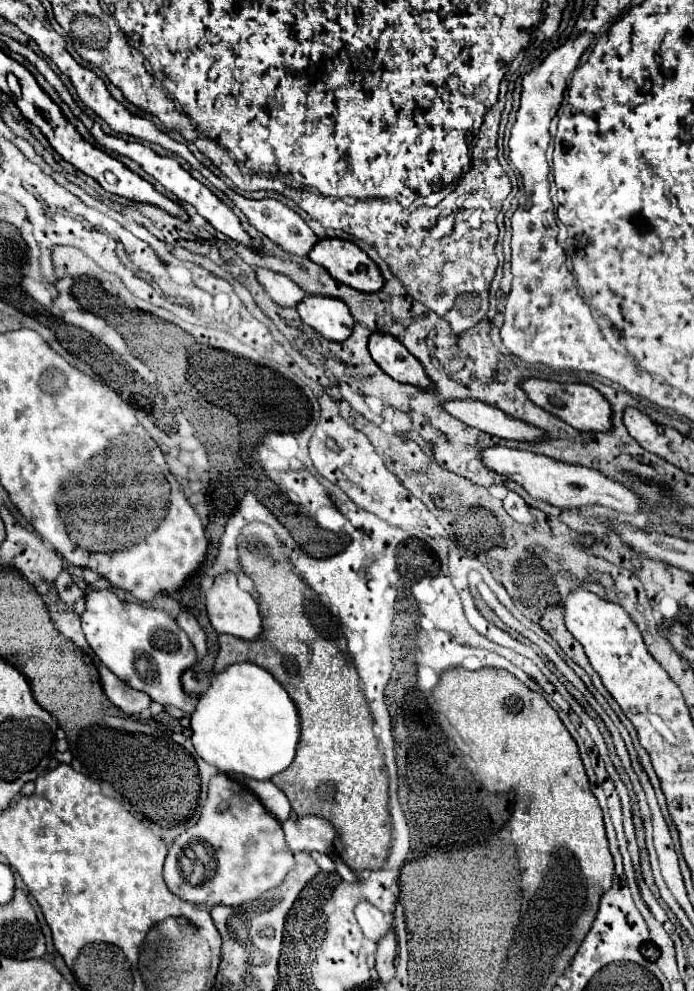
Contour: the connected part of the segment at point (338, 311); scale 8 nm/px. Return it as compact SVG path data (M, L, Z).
M307 295L297 305L297 311L305 325L329 341L343 343L353 333L353 315L349 307L339 299Z

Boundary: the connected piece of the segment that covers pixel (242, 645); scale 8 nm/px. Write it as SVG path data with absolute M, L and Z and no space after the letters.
M263 523L245 525L237 537L237 549L241 569L249 573L249 577L255 583L255 589L259 591L263 635L255 641L245 641L233 635L219 635L217 663L210 672L196 674L197 686L193 692L203 693L203 689L209 687L207 679L221 667L229 667L233 663L251 661L269 669L269 673L273 673L273 677L279 679L281 685L289 691L301 717L301 747L297 749L297 759L293 761L293 767L287 767L285 771L281 771L281 775L275 775L271 781L287 795L297 815L313 813L333 823L337 833L335 853L353 871L379 869L387 859L391 841L391 817L387 811L387 771L383 755L377 747L377 737L373 735L365 695L359 691L359 675L355 671L353 661L347 661L349 657L347 639L339 627L339 619L327 607L323 609L323 603L319 601L317 593L293 573L287 555L281 551L281 541L267 525Z

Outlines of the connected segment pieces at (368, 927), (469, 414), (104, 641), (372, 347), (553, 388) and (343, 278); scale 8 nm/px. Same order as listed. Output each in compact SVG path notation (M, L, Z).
M361 901L355 907L355 917L357 917L363 933L373 941L377 941L379 937L383 937L389 931L389 925L385 923L383 913L377 907L373 907L369 901Z
M473 399L445 401L443 407L453 417L461 419L465 425L469 425L469 427L475 425L475 429L485 431L489 435L517 439L517 441L541 441L545 435L541 429L527 425L523 421L517 421L517 419L505 415L503 411L489 407L481 401L473 401Z
M111 589L89 591L83 599L83 633L99 661L133 689L145 691L153 701L191 713L195 699L183 691L181 675L197 663L197 651L175 619L163 609L121 601Z
M373 333L369 339L369 353L373 361L395 381L415 385L423 391L433 389L429 375L423 365L391 335Z
M527 379L521 383L523 391L529 395L533 403L543 407L545 411L553 413L555 417L563 419L577 431L589 431L589 433L601 433L601 431L611 431L613 427L613 409L611 403L591 385L583 383L555 383L555 381L543 381L543 379Z
M319 239L307 257L325 267L333 279L357 291L373 293L381 289L379 267L353 241Z

